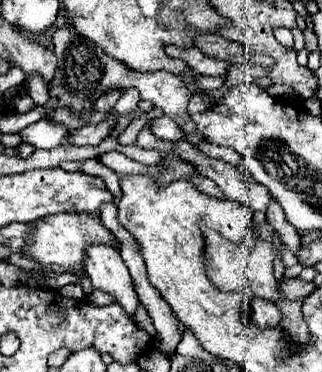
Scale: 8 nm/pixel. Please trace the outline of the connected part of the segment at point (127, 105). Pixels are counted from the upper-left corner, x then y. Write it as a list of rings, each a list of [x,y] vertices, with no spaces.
[[[127,88],[127,90],[121,94],[121,98],[117,100],[115,110],[117,110],[117,114],[127,114],[127,112],[135,110],[137,102],[139,102],[139,94],[137,94],[137,90],[135,90],[135,88]]]

